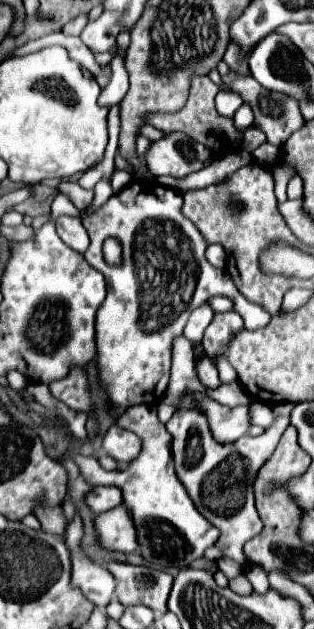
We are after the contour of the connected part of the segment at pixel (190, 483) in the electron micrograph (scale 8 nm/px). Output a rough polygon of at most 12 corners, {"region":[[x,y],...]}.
{"region":[[298,402],[272,408],[268,434],[220,446],[206,418],[178,410],[176,476],[220,530],[216,548],[248,566],[262,530],[252,482]]}

